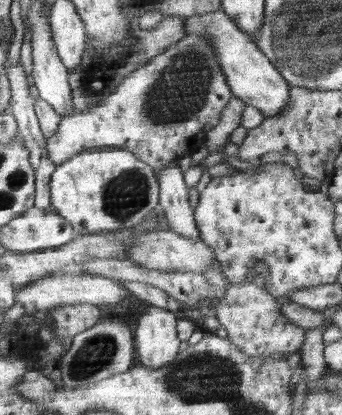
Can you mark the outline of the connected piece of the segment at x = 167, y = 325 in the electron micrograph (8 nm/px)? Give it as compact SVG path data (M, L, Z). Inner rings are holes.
M150 306L136 319L135 344L140 363L158 370L176 361L182 341L177 326L177 313Z

